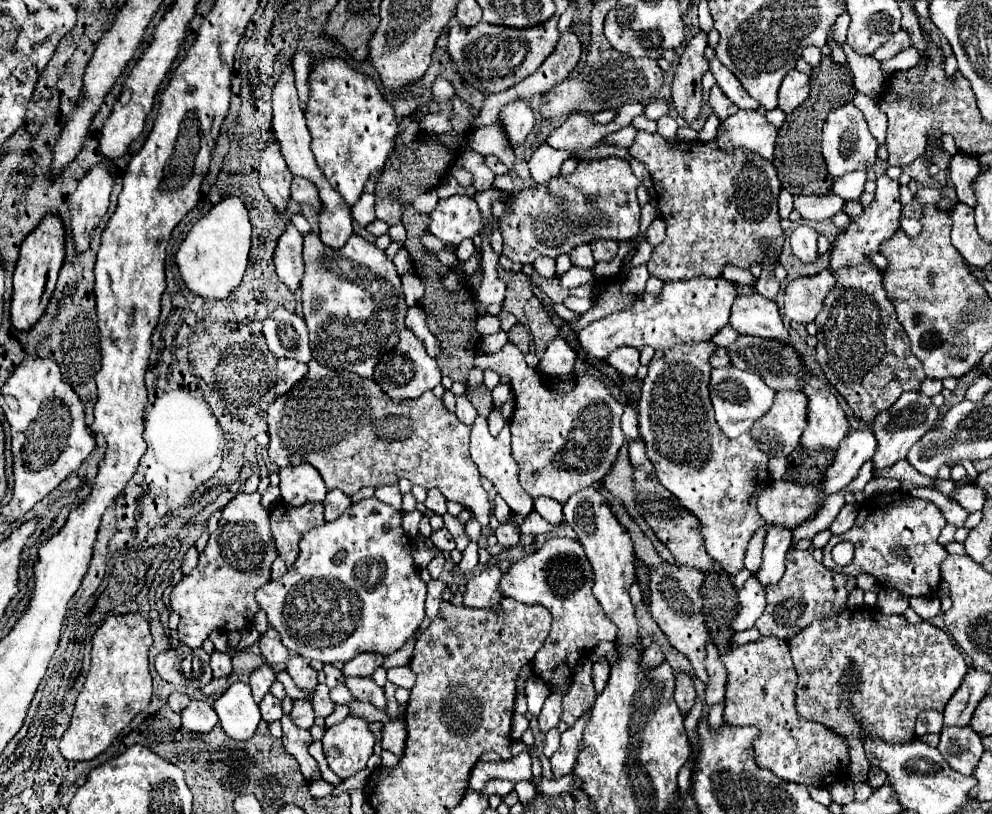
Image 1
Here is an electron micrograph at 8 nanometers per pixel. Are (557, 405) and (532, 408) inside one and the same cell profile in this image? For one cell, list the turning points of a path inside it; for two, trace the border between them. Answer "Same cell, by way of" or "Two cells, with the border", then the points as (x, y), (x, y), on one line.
Same cell, by way of (535, 414)

